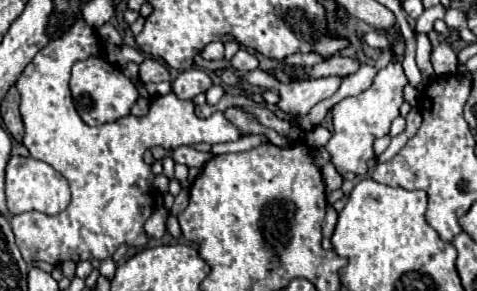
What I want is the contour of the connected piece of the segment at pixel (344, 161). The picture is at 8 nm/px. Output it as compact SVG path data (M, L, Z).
M389 61L387 67L379 69L373 85L365 89L357 97L345 97L333 107L333 137L329 139L325 149L328 151L337 171L343 175L347 171L355 175L367 173L367 163L373 159L373 141L389 133L393 119L399 115L399 107L403 103L403 87L407 77L401 69L399 61Z

